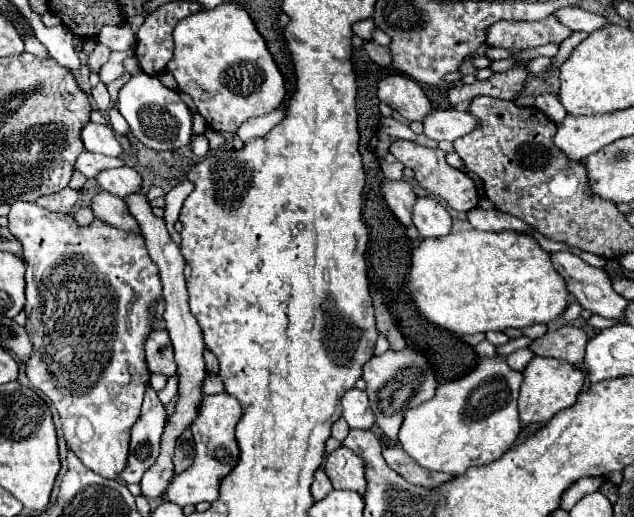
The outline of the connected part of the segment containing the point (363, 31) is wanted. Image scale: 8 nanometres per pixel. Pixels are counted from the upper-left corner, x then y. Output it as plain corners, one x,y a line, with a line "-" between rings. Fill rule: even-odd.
369,17
369,19
363,19
363,21
357,21
357,23
353,23
353,33
355,35
359,35
361,39
371,39
371,33
373,33
373,19

